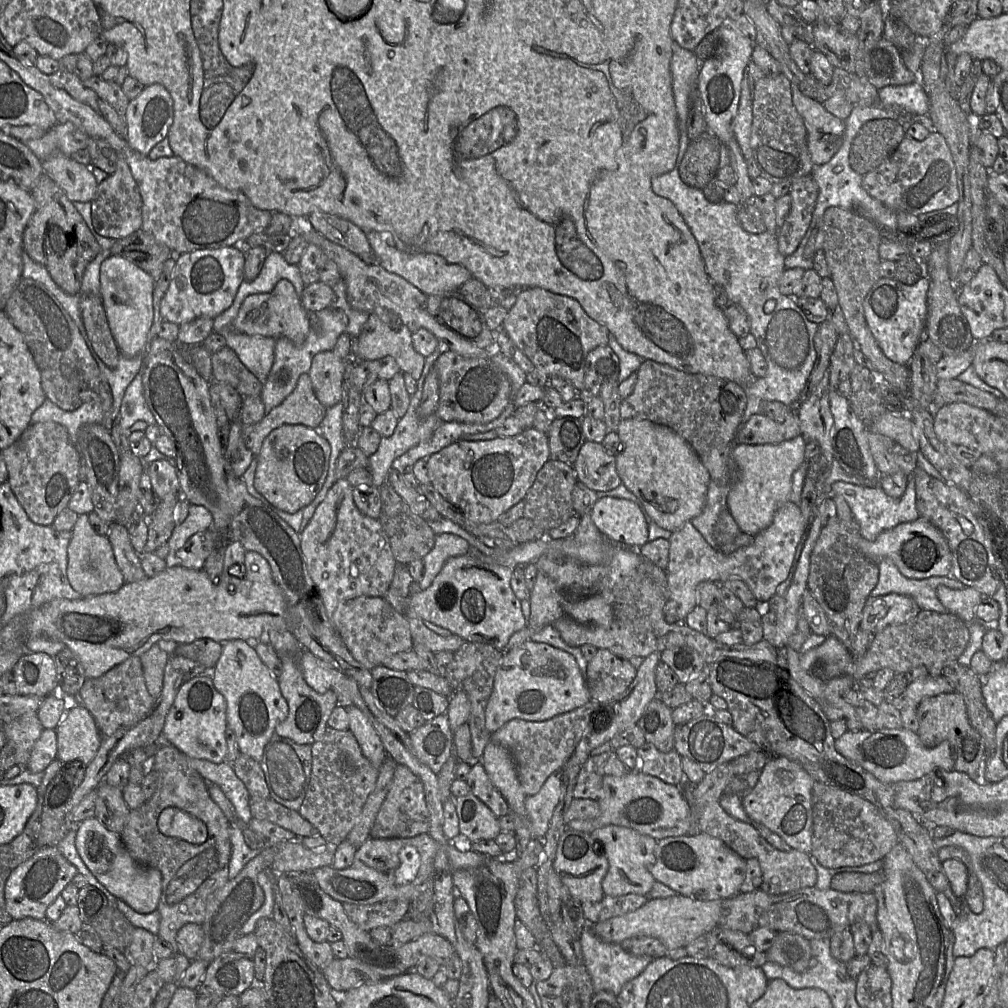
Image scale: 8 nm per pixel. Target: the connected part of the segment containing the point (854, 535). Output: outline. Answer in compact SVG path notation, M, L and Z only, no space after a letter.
M835 517L824 525L810 556L808 589L813 593L827 617L830 632L851 651L866 601L879 580L878 562L859 548L862 537L854 519L844 521Z

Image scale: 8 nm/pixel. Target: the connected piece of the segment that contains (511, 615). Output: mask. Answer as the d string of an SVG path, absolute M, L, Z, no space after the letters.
M470 548L468 554L448 559L428 588L405 598L395 596L389 589L384 599L406 618L419 618L423 622L448 629L465 642L488 643L495 649L505 652L510 637L527 624L527 619L522 612L521 600L511 588L512 574L513 568L499 565L492 557Z

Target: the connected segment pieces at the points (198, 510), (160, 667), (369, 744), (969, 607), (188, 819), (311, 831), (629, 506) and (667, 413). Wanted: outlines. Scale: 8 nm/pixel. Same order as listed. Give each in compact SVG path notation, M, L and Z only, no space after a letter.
M190 504L187 518L183 523L175 525L168 540L169 552L165 560L166 568L177 566L176 554L192 535L211 529L212 525L212 515L205 507Z
M156 644L140 656L145 685L154 700L161 694L164 671L168 660L169 654Z
M351 705L346 711L349 718L348 730L354 735L363 755L374 767L379 768L387 756L379 735L359 708Z
M943 585L937 588L937 596L950 614L958 616L965 623L975 621L976 608L984 597L973 587L957 590Z
M172 807L160 813L158 829L166 836L179 838L192 844L202 844L207 838L207 828L202 821Z
M250 796L249 807L252 818L269 821L291 831L297 838L318 834L317 829L298 811L291 810L276 801Z
M601 497L590 516L599 531L615 542L612 544L639 549L648 542L648 523L639 507L630 500Z
M643 360L636 374L637 380L632 393L621 401L621 419L650 420L671 428L692 446L711 480L726 482L725 485L728 485L730 443L747 406L745 386L715 376L685 373L653 360Z

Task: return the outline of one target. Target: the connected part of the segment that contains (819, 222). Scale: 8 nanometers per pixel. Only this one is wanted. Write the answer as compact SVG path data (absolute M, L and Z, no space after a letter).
M920 80L908 85L886 86L878 90L878 106L856 106L845 120L843 143L827 163L815 166L812 172L819 194L810 226L797 250L785 257L785 268L813 268L816 252L823 249L834 282L839 305L842 308L850 335L854 343L869 358L881 381L897 394L909 394L911 373L908 365L891 361L882 352L872 335L865 319L863 303L865 297L882 278L879 247L883 240L890 240L911 247L920 241L932 244L946 244L959 227L956 216L940 215L931 217L927 213L918 216L918 223L908 232L898 230L898 212L872 198L862 187L863 177L877 169L900 146L906 136L906 126L900 114L891 108L899 108L912 115L928 115L929 95Z

